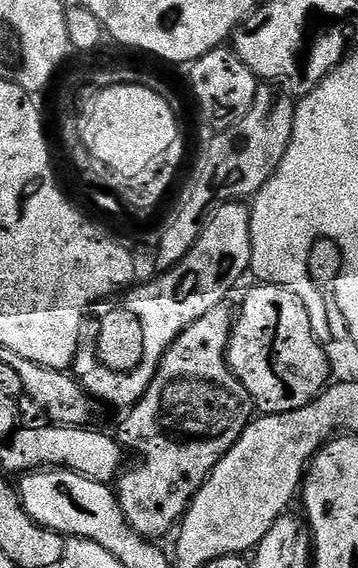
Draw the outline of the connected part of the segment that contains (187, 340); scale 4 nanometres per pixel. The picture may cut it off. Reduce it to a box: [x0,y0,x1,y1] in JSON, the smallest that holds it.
[114,305,254,541]

